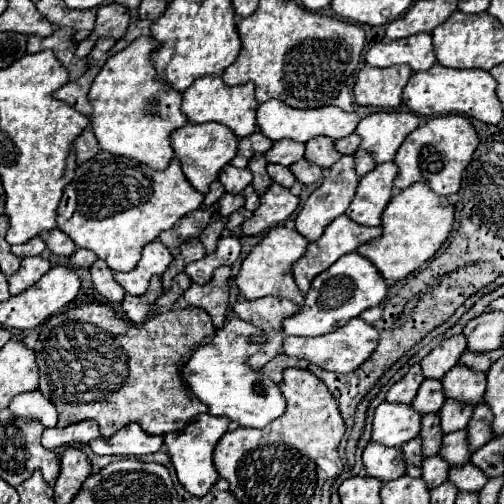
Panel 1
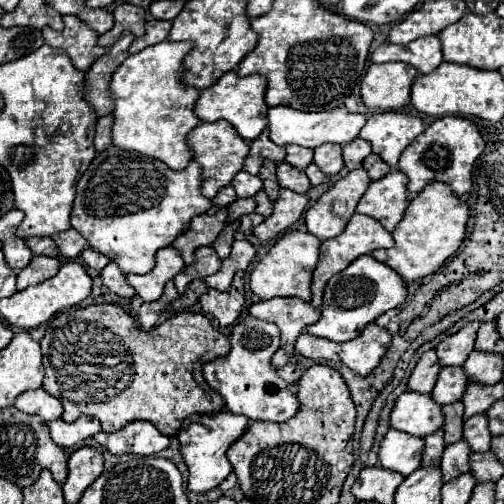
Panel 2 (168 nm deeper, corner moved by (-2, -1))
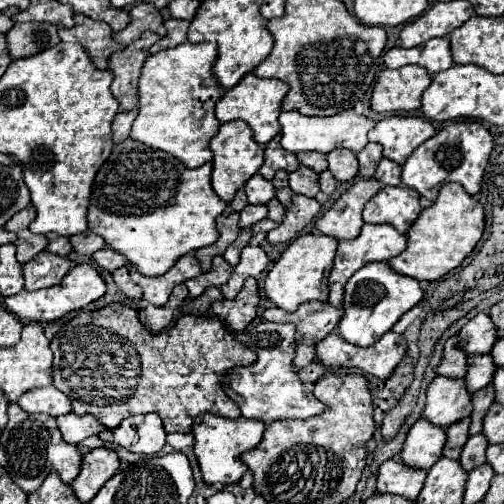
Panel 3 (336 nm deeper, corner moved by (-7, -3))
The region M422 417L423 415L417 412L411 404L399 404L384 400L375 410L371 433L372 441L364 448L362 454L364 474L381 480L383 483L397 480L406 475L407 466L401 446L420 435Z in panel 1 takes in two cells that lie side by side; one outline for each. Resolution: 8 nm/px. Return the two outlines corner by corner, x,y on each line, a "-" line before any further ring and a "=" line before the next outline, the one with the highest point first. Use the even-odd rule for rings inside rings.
384,400
374,413
371,440
399,448
420,435
422,417
411,404
=
374,441
364,448
363,465
367,476
390,482
406,475
407,466
401,447
388,447

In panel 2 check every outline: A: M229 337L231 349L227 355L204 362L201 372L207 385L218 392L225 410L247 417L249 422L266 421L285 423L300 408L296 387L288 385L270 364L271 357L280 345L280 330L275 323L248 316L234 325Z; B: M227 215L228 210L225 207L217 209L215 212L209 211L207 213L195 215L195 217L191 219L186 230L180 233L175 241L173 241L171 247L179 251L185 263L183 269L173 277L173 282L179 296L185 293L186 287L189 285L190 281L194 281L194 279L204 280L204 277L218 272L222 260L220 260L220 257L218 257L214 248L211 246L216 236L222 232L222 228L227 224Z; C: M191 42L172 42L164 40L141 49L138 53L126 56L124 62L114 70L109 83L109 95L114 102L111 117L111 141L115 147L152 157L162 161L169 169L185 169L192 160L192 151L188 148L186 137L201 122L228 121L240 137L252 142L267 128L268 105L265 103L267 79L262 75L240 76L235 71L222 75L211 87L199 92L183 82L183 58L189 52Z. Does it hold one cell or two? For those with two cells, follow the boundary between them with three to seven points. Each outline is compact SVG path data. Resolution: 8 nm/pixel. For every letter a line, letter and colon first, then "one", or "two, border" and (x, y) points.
A: one
B: two, border (210, 246), (200, 246), (193, 253), (193, 261), (185, 264)
C: two, border (200, 92), (192, 108), (193, 113), (201, 121)

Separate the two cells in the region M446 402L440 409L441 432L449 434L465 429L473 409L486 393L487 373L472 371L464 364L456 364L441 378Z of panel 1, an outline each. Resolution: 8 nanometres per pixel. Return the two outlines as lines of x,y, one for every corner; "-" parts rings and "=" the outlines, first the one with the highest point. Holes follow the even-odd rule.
459,363
441,378
441,384
447,399
479,405
486,393
487,373
472,371
472,368
=
447,399
440,409
441,432
449,434
456,430
465,429
469,418
472,418
473,409
477,405
459,403
453,399

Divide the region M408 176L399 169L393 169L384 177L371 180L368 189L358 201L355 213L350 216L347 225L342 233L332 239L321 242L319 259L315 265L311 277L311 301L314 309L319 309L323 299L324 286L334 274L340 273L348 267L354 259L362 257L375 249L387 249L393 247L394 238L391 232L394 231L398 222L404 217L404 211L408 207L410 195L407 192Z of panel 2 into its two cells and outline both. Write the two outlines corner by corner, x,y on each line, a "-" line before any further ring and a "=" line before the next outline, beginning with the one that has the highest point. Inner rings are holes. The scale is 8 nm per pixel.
397,168
380,179
371,180
358,201
355,212
372,217
386,231
394,231
404,217
410,200
407,183
408,176
=
353,213
350,219
347,221
347,225
342,233
332,239
326,239
321,242
319,249
319,259
315,265
314,272
311,277
311,301
310,305
314,309
319,309
323,299
324,286
334,274
340,273
344,268
348,267
354,259
362,257
374,251
375,249
387,249
393,247
394,238
391,232
386,231
382,225
379,225
377,221
372,219
368,215
361,215
359,213

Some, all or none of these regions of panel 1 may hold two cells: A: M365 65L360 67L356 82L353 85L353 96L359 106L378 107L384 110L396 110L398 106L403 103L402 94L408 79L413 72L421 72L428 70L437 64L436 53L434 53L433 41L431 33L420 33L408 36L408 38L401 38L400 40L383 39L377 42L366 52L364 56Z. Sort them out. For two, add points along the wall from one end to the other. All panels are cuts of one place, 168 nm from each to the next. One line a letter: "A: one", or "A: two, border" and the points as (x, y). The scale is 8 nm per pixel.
A: two, border (365, 63), (380, 67), (402, 63), (406, 64), (413, 71)

